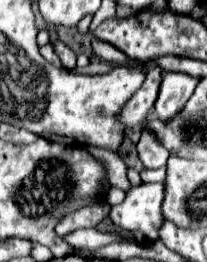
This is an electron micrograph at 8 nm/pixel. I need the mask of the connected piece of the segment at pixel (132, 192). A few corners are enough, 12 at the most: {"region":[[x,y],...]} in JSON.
{"region":[[163,182],[129,188],[111,206],[115,226],[141,240],[163,224]]}

